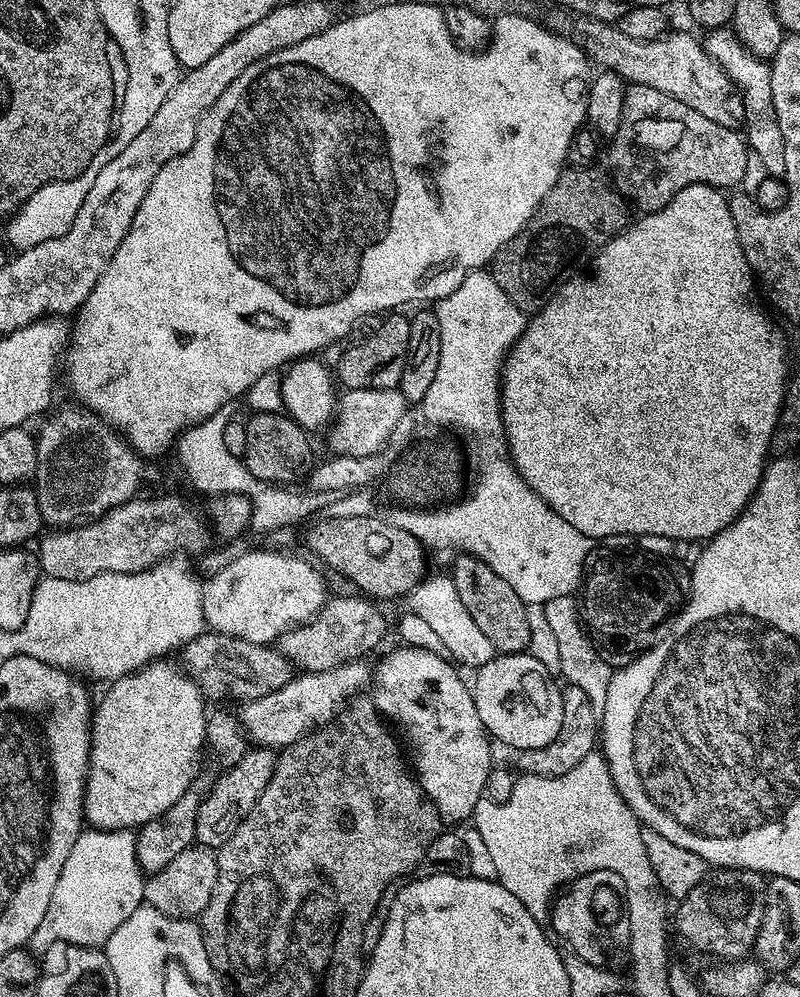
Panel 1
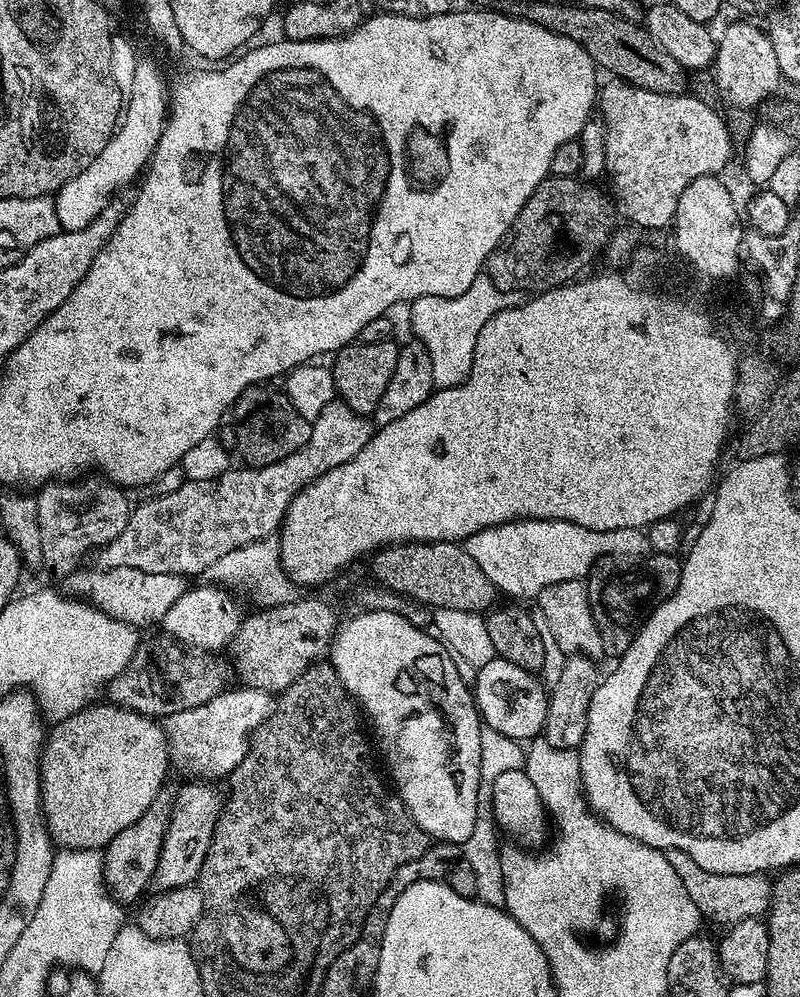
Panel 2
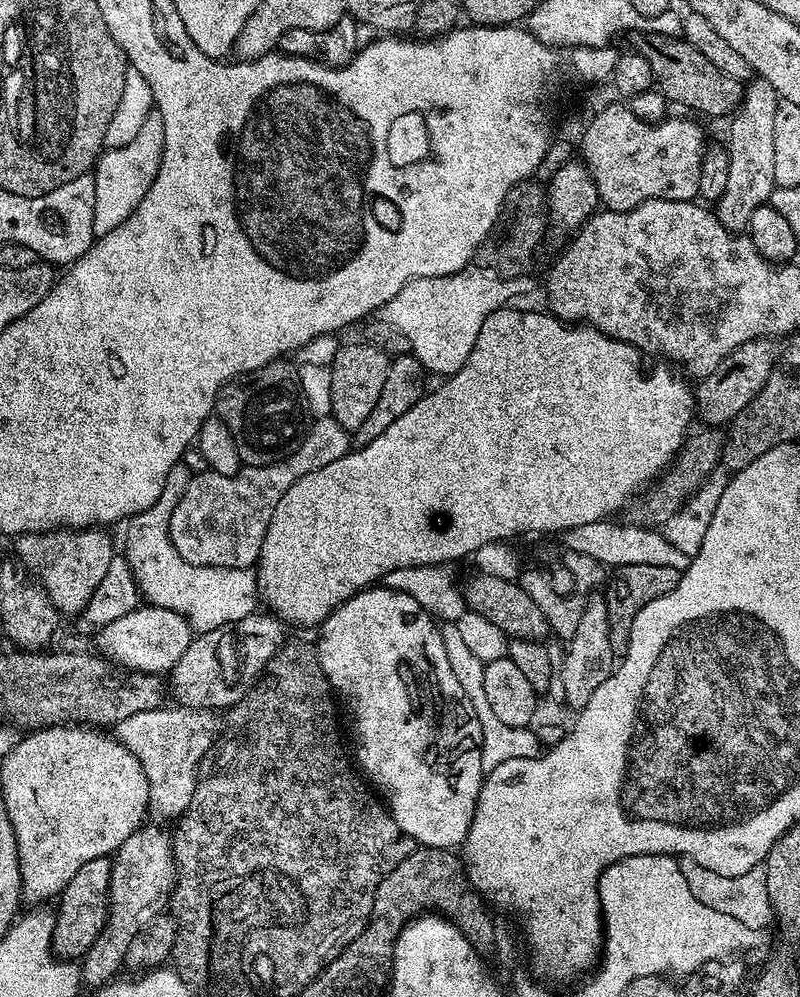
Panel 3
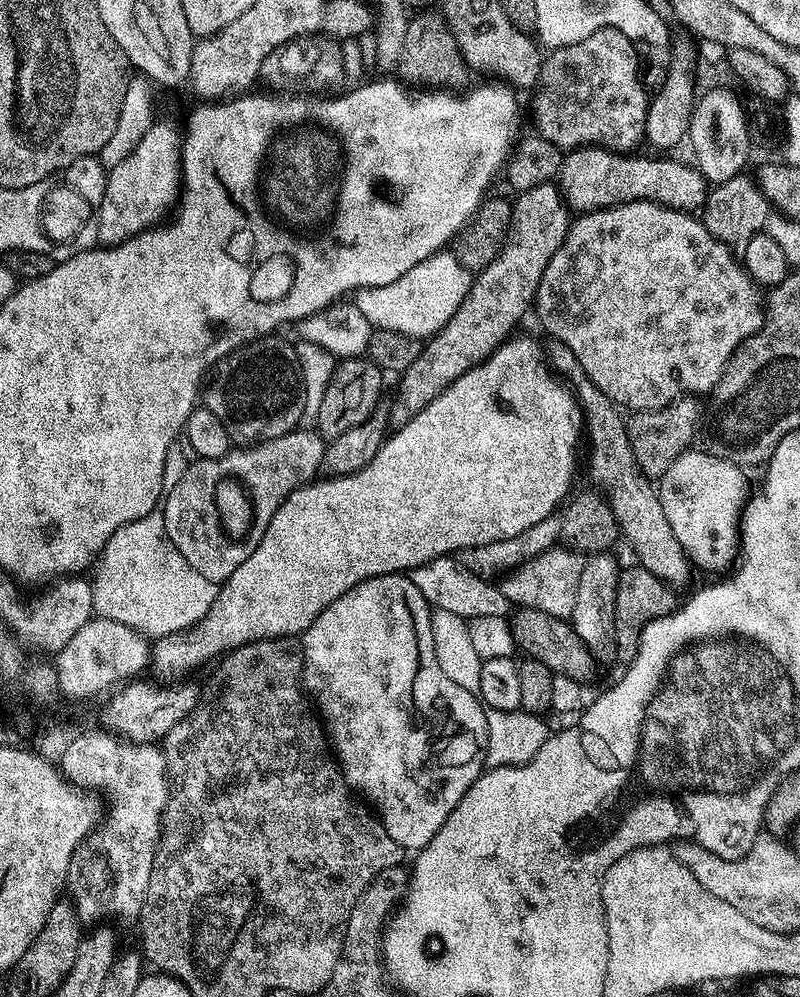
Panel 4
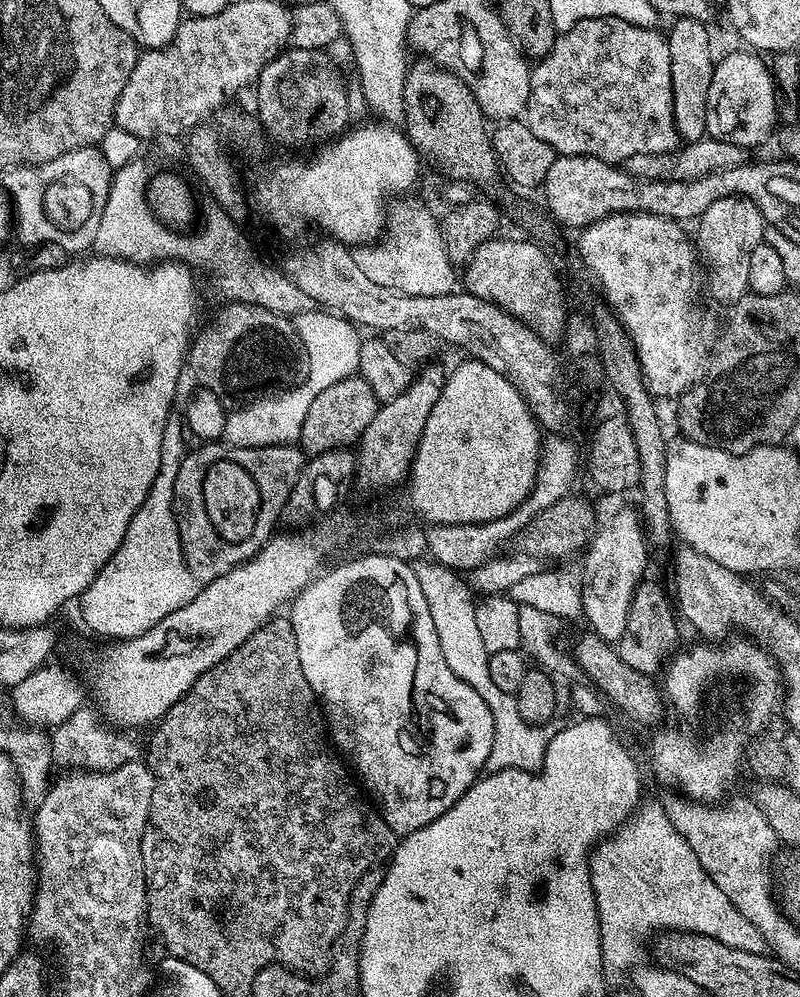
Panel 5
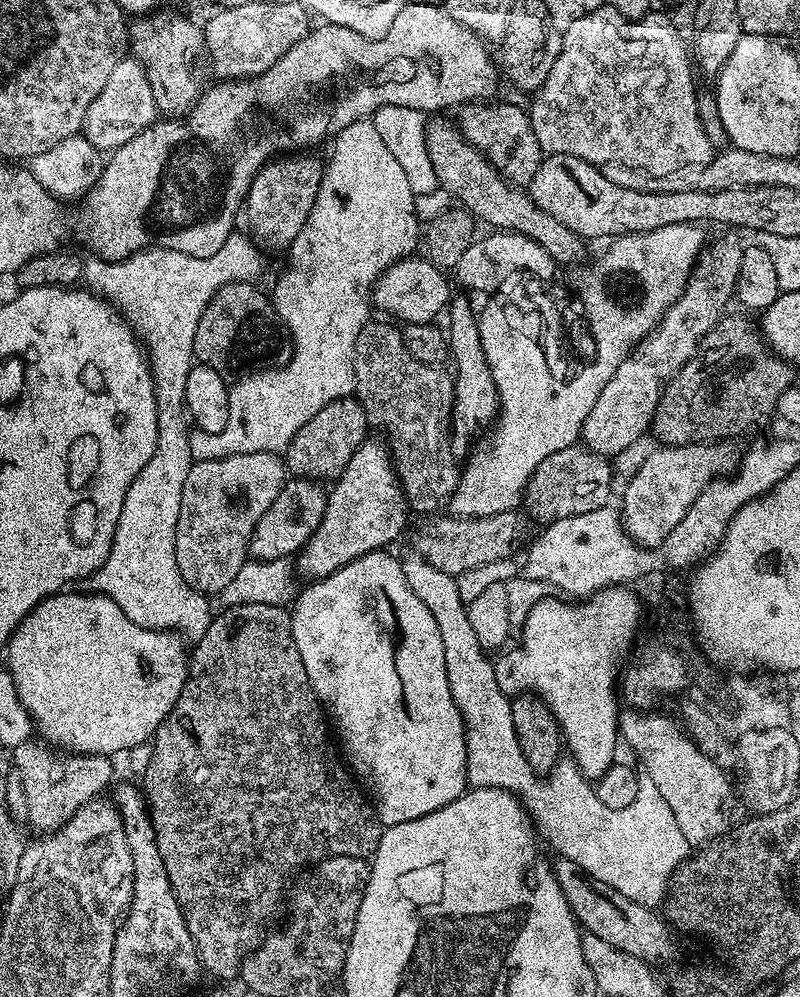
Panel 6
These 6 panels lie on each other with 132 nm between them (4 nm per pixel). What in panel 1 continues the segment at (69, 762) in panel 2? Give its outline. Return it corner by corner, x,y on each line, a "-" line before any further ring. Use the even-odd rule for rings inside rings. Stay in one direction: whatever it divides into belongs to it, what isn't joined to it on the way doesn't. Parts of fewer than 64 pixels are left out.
161,658
153,660
145,668
139,668
136,672
131,672
129,676
123,676
111,681
104,692
104,697
98,700
92,713
92,745
90,746
90,758
88,759
88,778
84,782
84,806
82,816
93,829
104,829
106,831
118,831
120,829
139,830
143,824
158,818
182,794
186,794
193,787
196,780
196,763
200,760
200,751
205,751
208,716
204,712
206,697
200,691
200,687
192,680
192,677
184,671
179,663
171,664
171,659

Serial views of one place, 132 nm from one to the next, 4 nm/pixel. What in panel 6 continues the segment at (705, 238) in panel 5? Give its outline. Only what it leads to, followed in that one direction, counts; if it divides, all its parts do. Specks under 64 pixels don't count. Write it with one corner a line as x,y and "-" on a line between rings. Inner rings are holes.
730,235
734,236
718,237
716,245
713,248
711,245
701,255
682,295
670,306
659,326
632,349
618,370
614,370
614,378
610,378
602,394
598,394
598,402
594,402
580,431
583,443
591,452
613,458
631,443
646,436
652,427
656,407
660,405
665,383
696,355
704,336
710,334
725,315
724,307
733,303
745,245
740,244
736,237
739,235

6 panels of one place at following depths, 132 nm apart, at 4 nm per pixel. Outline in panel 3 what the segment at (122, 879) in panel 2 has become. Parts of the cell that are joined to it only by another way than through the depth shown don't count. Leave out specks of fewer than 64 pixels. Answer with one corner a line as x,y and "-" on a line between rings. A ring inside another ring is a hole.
99,856
86,866
81,866
78,874
66,882
64,891
58,897
60,905
54,908
52,950
59,959
79,961
94,946
98,934
102,934
102,926
106,926
108,917
108,891
110,890
110,874
112,861
107,856

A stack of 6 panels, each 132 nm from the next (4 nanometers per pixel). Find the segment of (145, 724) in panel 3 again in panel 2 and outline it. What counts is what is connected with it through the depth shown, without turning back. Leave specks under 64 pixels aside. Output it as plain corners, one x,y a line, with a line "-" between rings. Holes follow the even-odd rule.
232,686
210,698
210,702
202,702
202,706
163,717
162,727
168,736
171,767
175,771
177,768
185,772
188,778
227,777
238,766
238,762
242,762
248,752
252,733
272,715
273,707
273,693

